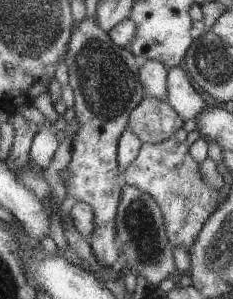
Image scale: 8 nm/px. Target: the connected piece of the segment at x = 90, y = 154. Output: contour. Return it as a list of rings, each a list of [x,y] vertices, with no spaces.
[[[95,16],[83,18],[71,32],[64,62],[76,98],[76,122],[80,124],[72,144],[72,161],[68,164],[67,197],[87,203],[94,210],[94,232],[88,244],[96,262],[121,272],[125,267],[117,244],[116,218],[122,196],[122,169],[118,165],[117,145],[127,130],[132,110],[145,98],[140,82],[141,62],[128,49],[114,44],[98,26]]]

